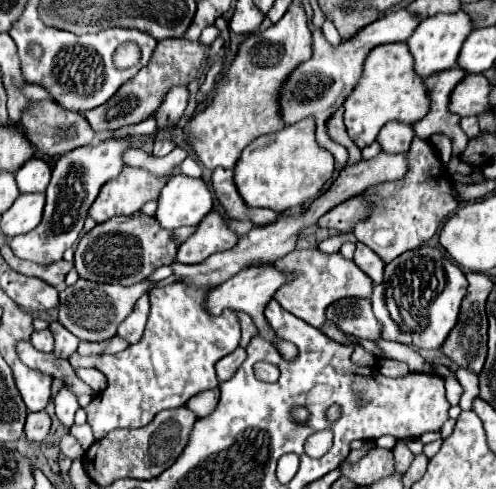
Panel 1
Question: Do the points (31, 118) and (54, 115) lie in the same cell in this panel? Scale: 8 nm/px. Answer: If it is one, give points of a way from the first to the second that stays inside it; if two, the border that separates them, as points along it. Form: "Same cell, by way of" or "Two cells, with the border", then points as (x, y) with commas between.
Same cell, by way of (41, 120)

